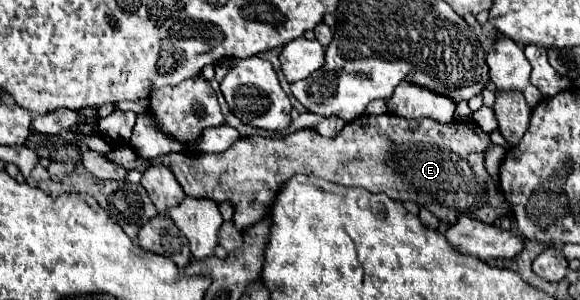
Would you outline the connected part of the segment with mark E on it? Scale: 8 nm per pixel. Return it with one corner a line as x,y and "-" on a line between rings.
361,115
359,119
353,119
343,127
343,131
335,137
323,137
311,129
299,129
295,133
289,133
279,139
269,139
269,137
243,137
235,145
231,145
225,153
217,155
183,155
183,153
167,153
161,155
153,161
145,161
135,151
131,151
129,145
115,145
107,157
121,165
123,169
135,169
139,173
145,173
151,165
165,165
173,171
175,179
183,187
185,195
191,197
209,197
217,203
221,201
231,201
235,205
235,223
237,227
249,227
251,223
257,223
259,219
265,217
265,207
269,207
279,189
293,177
293,175
313,175
337,185
347,185
347,187
363,187
373,193
387,193
391,199
399,201
415,201
421,207
427,207
433,211
443,223
453,225
463,213
471,215
473,219
483,219
485,223
495,223
499,217
511,215
511,205
503,197
503,191
497,187
495,179
489,175
485,167
485,151
491,145
489,133
481,137
481,133
475,127
463,125
463,123
437,123
433,119
417,119
417,121
407,121
395,115

